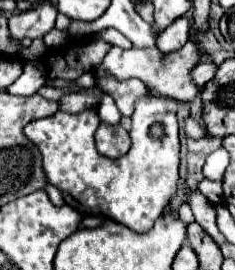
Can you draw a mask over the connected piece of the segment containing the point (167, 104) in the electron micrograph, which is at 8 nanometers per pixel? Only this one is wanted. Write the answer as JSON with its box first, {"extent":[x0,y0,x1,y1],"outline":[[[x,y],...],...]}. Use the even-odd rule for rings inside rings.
{"extent":[23,97,179,233],"outline":[[[145,97],[145,101],[137,101],[135,113],[133,113],[133,125],[131,125],[131,149],[119,157],[119,159],[107,159],[101,157],[95,149],[94,134],[101,120],[96,111],[85,110],[77,115],[61,113],[57,111],[51,117],[43,117],[37,121],[31,121],[25,125],[23,133],[25,137],[39,149],[43,157],[43,173],[47,177],[47,183],[57,187],[63,193],[63,199],[69,207],[79,211],[81,215],[99,215],[113,219],[125,227],[129,227],[135,233],[147,233],[151,231],[153,223],[163,215],[163,211],[169,207],[173,197],[177,195],[177,183],[179,183],[179,133],[177,133],[177,101],[163,99],[163,97]],[[159,121],[165,125],[165,135],[159,141],[153,141],[149,137],[149,127]]]}

